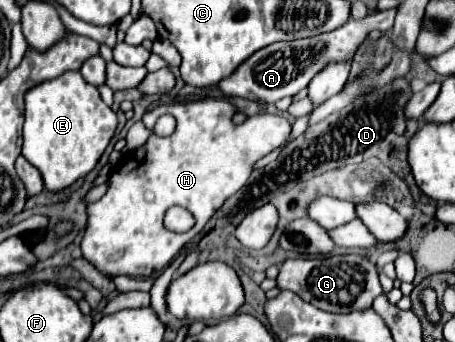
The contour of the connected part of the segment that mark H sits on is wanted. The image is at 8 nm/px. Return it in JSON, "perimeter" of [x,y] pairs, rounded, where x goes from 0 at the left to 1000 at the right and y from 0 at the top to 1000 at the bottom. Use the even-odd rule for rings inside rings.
{"perimeter":[[[444,289],[444,295],[422,295],[422,301],[347,307],[330,325],[321,325],[312,354],[321,360],[325,377],[334,377],[343,348],[360,330],[378,330],[387,342],[387,354],[391,354],[387,383],[374,401],[330,395],[325,412],[308,436],[281,447],[246,494],[246,506],[237,518],[233,570],[189,605],[193,664],[189,664],[176,722],[180,722],[185,757],[198,763],[229,804],[334,810],[334,804],[360,792],[369,781],[369,769],[378,769],[382,751],[400,734],[400,722],[448,670],[457,640],[488,605],[488,594],[541,535],[541,523],[558,500],[563,471],[576,465],[580,453],[589,453],[602,430],[615,430],[637,395],[637,360],[629,348],[620,348],[615,336],[598,336],[598,330],[558,336],[541,360],[519,365],[514,336],[523,330],[523,319],[505,295],[492,295],[492,289]],[[378,599],[396,599],[431,635],[431,658],[418,675],[378,681],[360,664],[360,652],[356,652],[360,623]]]}

